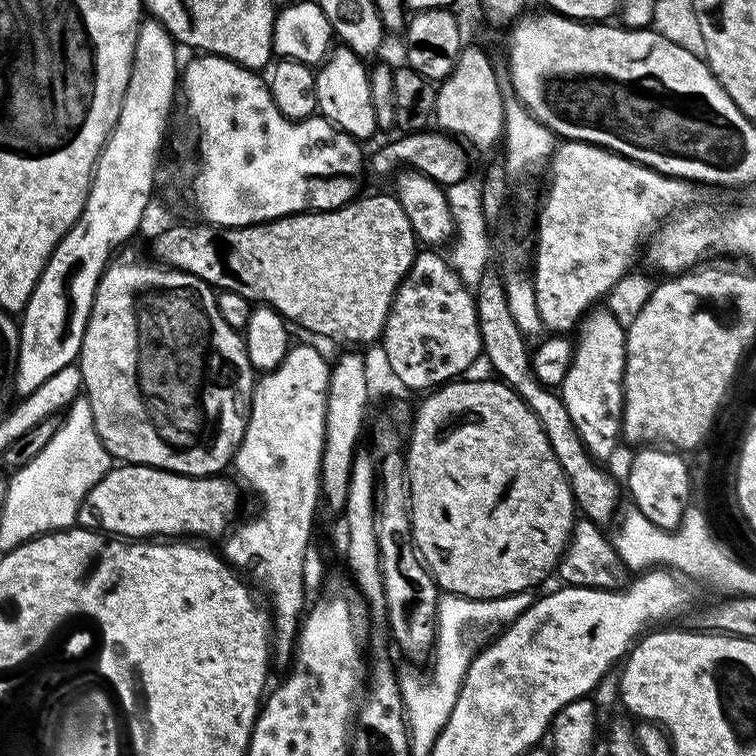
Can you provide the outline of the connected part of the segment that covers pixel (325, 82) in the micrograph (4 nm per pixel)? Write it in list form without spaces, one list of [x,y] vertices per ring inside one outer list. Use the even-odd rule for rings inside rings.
[[[336,46],[315,73],[316,107],[319,115],[329,124],[347,136],[355,136],[357,140],[367,141],[367,136],[378,132],[374,106],[372,105],[372,81],[369,69],[364,69],[365,61],[348,47]],[[320,72],[320,73],[319,73]]]

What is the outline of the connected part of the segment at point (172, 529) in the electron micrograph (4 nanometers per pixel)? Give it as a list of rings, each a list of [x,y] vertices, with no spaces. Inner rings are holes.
[[[121,463],[119,466],[112,466],[86,494],[81,502],[78,520],[85,528],[99,530],[116,538],[220,538],[233,527],[237,519],[236,507],[240,504],[240,496],[236,493],[237,485],[232,485],[224,478],[220,474],[183,476],[145,464]]]

